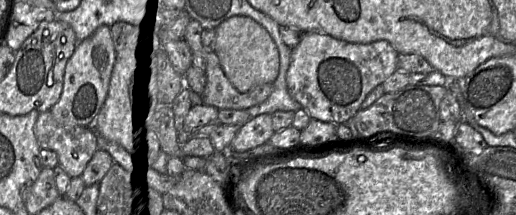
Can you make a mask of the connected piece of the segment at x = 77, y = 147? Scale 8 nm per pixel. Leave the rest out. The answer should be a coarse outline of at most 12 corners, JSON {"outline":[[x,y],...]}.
{"outline":[[39,112],[34,135],[70,176],[81,176],[98,149],[89,126]]}

